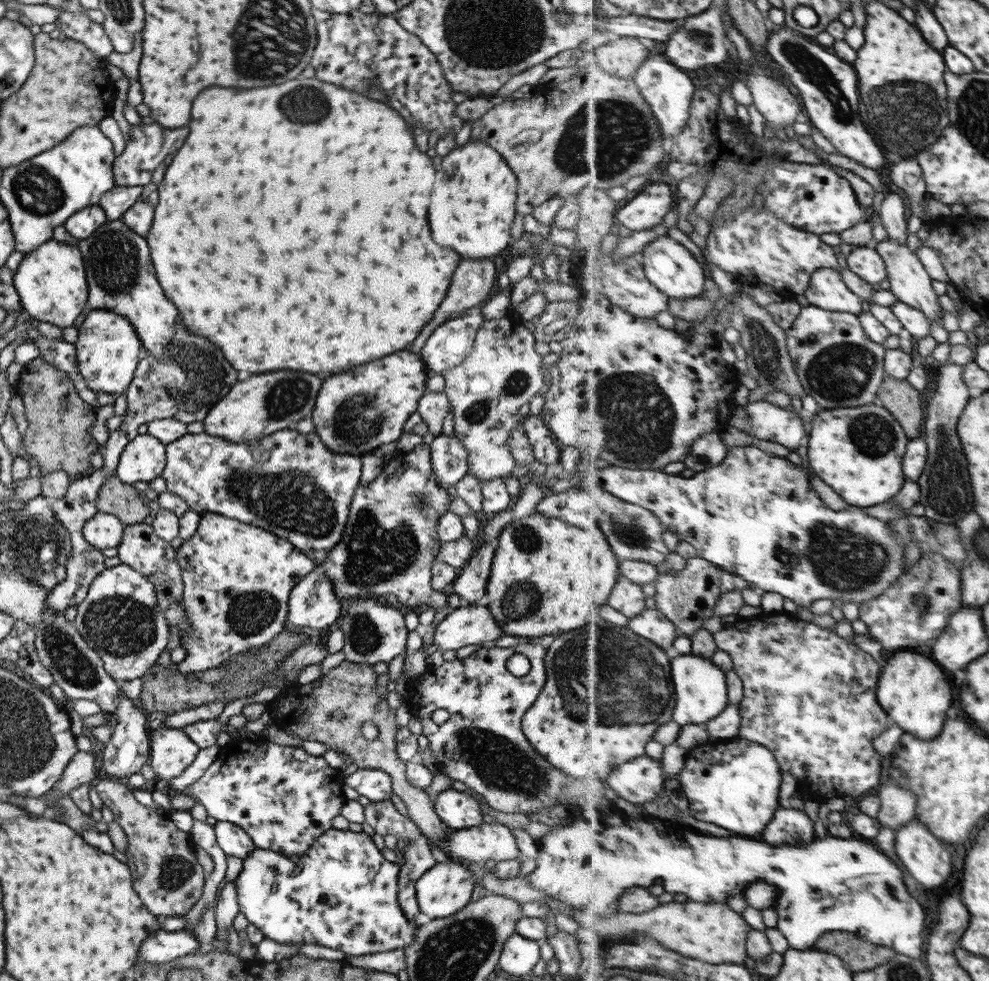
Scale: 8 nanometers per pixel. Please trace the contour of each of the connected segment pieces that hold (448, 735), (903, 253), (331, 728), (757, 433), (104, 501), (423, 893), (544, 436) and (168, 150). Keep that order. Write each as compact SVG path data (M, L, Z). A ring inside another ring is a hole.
M519 643L509 648L495 645L480 646L463 659L443 661L437 668L426 667L424 673L415 679L408 679L406 694L407 705L412 716L422 724L422 735L428 740L431 754L437 764L443 766L442 773L451 781L463 782L465 786L480 794L487 806L501 812L521 813L530 818L542 808L553 807L559 802L563 784L568 785L569 777L555 770L547 760L543 760L521 732L520 720L532 705L546 679L543 655L546 643ZM511 654L524 654L530 667L524 676L513 676L505 669L505 662ZM437 708L443 708L450 715L442 724L435 724L430 716Z
M891 238L880 242L875 248L878 249L883 260L886 260L888 281L892 284L890 289L894 292L895 296L897 296L898 300L904 304L913 306L913 308L922 310L932 322L931 336L935 338L937 343L947 343L951 334L949 334L949 330L945 330L942 324L935 323L939 312L942 311L941 304L939 304L937 294L933 291L933 286L931 286L933 279L927 274L927 267L922 263L919 255L912 251L907 245L901 244L899 241Z
M343 659L326 674L321 673L316 680L303 685L297 682L289 684L271 702L265 704L265 709L271 710L272 724L281 730L297 726L297 732L287 731L287 734L301 740L317 740L325 748L353 762L359 769L385 772L390 777L393 794L405 805L408 817L428 838L428 842L438 842L452 829L439 820L425 791L411 786L406 780L406 763L396 755L395 735L398 725L395 723L394 710L389 709L387 701L377 695L376 675L371 667L369 663L353 663ZM364 722L372 722L377 728L378 735L374 739L365 739L359 733Z
M765 400L744 407L752 424L748 432L754 437L780 443L791 451L806 443L806 424L792 407L781 408Z
M116 476L105 479L95 500L98 512L115 516L123 526L143 523L150 509L143 504L132 485L123 484Z
M436 862L416 880L418 909L430 919L451 916L469 903L474 882L472 872L459 862Z
M540 415L525 416L522 426L532 446L534 459L541 463L541 467L558 465L558 446Z
M131 124L131 137L121 155L112 161L112 175L117 186L145 186L151 180L151 172L167 154L173 154L185 140L187 128L165 128L157 125Z

